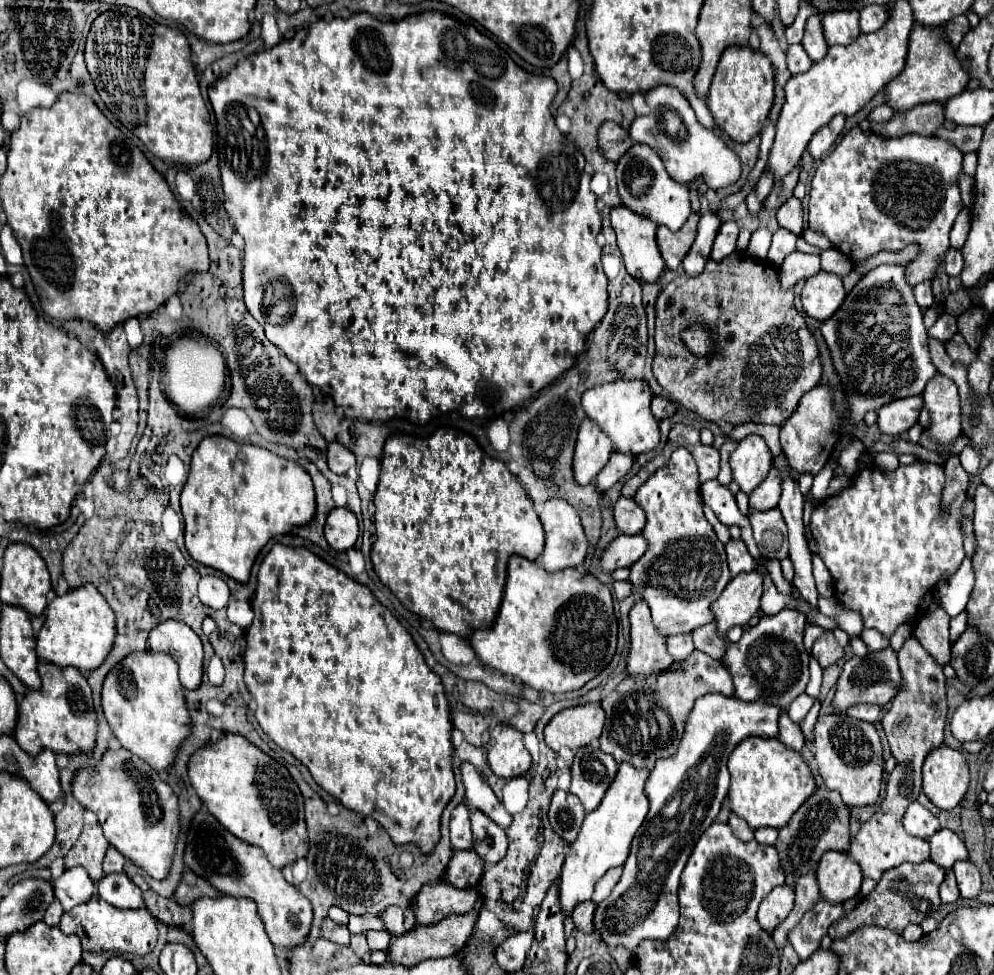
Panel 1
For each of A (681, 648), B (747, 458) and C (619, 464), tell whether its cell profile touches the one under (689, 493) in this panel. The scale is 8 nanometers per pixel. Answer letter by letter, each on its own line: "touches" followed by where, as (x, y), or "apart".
A: touches (678, 635)
B: apart
C: apart

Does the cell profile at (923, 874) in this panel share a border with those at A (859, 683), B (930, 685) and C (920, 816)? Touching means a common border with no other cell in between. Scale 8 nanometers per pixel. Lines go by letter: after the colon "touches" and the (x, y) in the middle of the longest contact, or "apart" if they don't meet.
A: apart
B: touches (901, 864)
C: apart

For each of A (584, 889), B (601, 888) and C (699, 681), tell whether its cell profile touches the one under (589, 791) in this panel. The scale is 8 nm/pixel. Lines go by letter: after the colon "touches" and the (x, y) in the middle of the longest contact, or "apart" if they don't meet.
A: touches (606, 790)
B: apart
C: touches (606, 753)

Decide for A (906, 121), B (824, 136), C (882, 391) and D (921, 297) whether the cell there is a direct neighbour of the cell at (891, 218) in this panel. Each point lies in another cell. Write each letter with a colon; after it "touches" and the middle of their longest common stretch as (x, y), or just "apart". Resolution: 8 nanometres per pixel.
A: touches (924, 136)
B: touches (830, 149)
C: touches (906, 276)
D: touches (922, 280)

